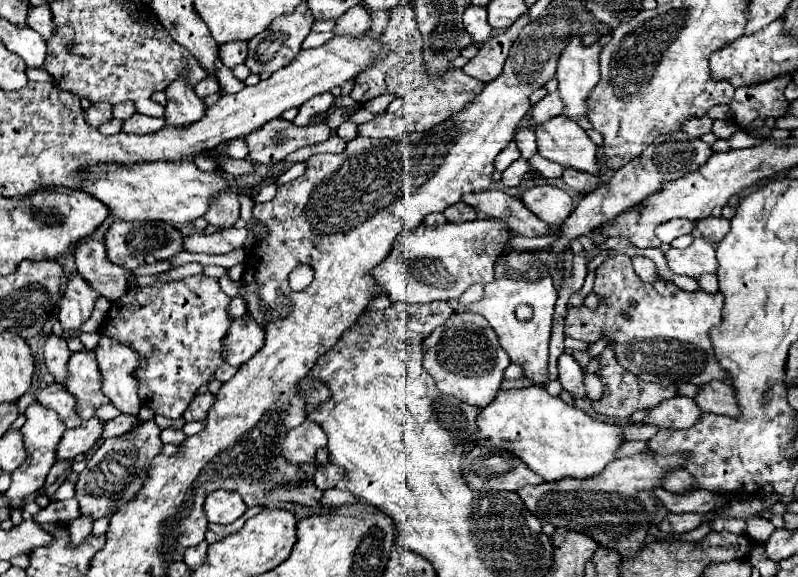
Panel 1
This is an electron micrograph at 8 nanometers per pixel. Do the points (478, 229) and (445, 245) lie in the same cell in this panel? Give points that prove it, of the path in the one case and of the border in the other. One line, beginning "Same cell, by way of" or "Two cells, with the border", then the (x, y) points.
Same cell, by way of (459, 232)

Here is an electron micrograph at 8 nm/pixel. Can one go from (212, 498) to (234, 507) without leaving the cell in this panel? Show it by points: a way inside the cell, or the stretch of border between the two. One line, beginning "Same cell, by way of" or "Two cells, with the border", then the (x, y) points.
Same cell, by way of (221, 507)

